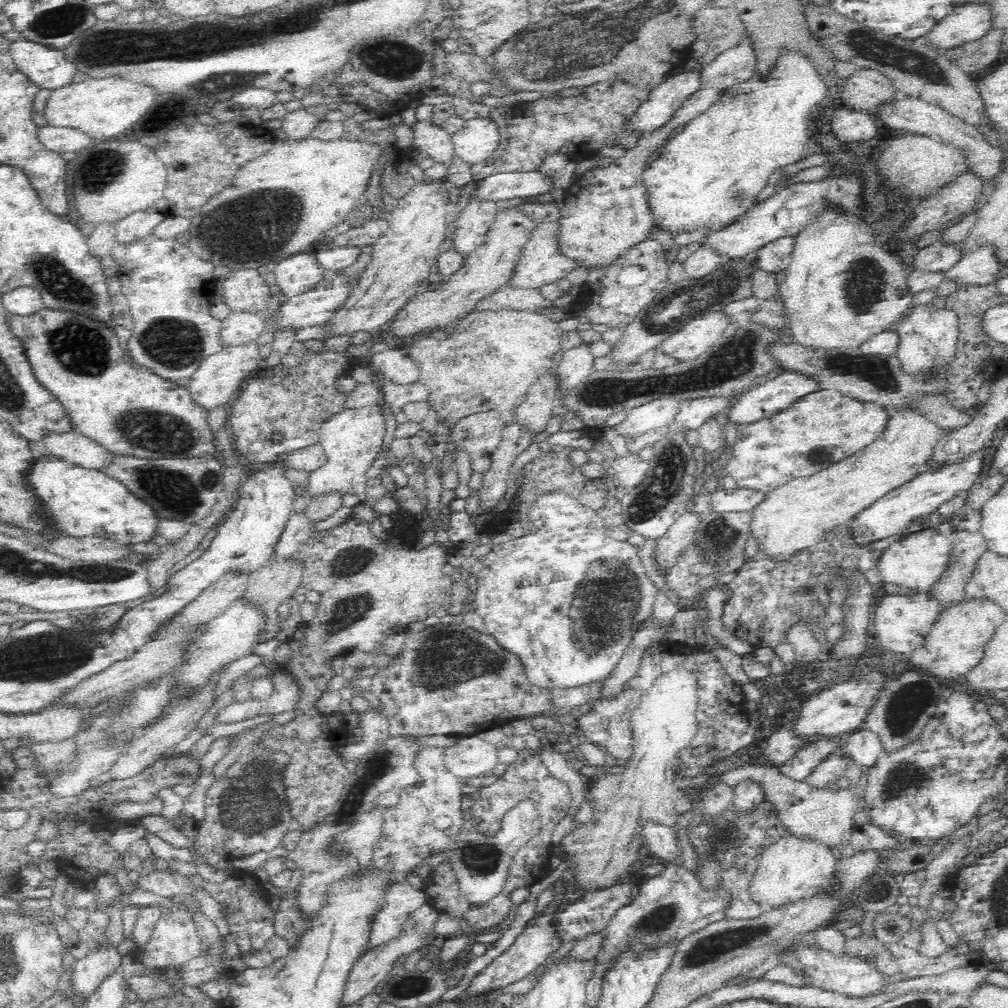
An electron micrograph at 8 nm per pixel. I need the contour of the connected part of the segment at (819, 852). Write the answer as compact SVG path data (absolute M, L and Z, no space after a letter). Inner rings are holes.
M786 834L770 844L759 860L757 870L749 884L749 894L754 910L769 909L803 898L803 894L824 883L832 883L838 867L833 848L818 839L801 838Z

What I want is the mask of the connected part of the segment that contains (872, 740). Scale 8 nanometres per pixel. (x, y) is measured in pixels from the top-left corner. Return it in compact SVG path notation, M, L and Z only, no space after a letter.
M861 727L843 737L840 752L864 769L874 766L886 753L880 737L874 731Z

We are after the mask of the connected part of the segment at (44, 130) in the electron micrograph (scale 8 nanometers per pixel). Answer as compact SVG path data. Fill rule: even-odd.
M42 126L39 130L39 141L55 153L69 156L66 152L80 152L82 148L92 144L92 138L74 128L58 128L58 126Z

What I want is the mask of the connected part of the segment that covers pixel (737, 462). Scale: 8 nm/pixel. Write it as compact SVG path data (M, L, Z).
M822 389L806 394L788 408L749 423L733 426L736 444L726 470L736 486L770 492L800 476L812 476L832 462L866 448L884 430L888 414L872 402L846 398L840 391Z

